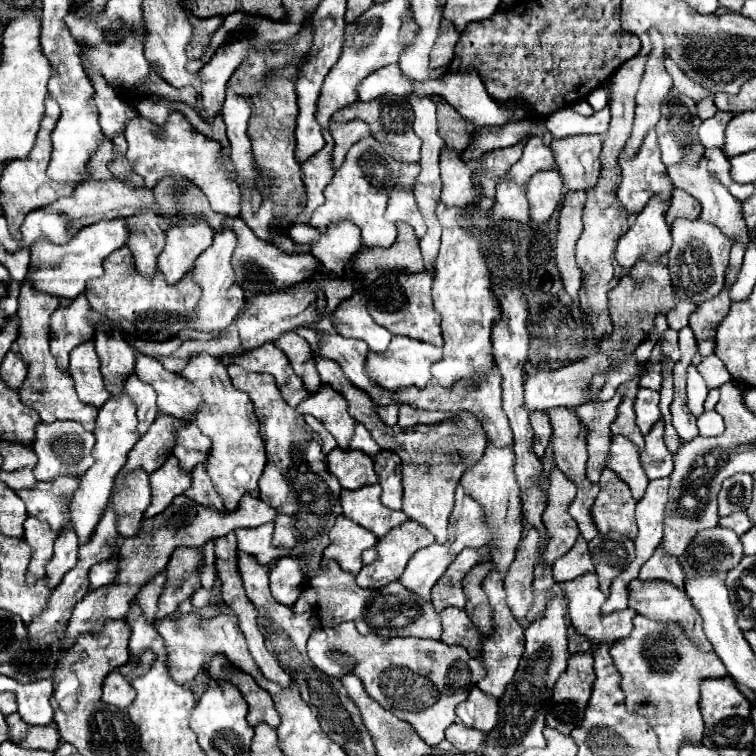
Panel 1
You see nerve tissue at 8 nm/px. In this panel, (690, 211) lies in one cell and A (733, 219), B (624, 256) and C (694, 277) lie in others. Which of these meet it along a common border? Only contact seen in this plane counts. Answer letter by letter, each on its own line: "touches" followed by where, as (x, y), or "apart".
A: touches (695, 199)
B: touches (664, 214)
C: touches (684, 217)

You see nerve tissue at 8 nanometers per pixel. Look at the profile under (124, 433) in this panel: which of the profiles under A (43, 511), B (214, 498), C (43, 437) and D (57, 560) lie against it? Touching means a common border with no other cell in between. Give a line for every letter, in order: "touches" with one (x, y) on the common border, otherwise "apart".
A: touches (77, 488)
B: apart
C: touches (91, 455)
D: touches (75, 531)

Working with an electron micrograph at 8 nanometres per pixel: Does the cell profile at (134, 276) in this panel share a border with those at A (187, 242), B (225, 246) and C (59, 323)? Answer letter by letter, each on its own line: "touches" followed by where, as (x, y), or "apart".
A: touches (168, 280)
B: touches (199, 298)
C: touches (89, 300)

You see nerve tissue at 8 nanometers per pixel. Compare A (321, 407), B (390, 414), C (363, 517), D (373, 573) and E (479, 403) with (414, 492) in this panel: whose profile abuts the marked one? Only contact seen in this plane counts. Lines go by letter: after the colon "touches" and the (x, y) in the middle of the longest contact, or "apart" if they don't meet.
A: touches (344, 398)
B: touches (379, 417)
C: touches (404, 513)
D: touches (424, 527)
E: touches (477, 419)

